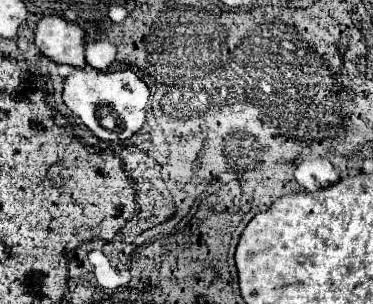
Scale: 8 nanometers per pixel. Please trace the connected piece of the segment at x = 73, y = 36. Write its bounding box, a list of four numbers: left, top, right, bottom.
[35,16,85,66]

